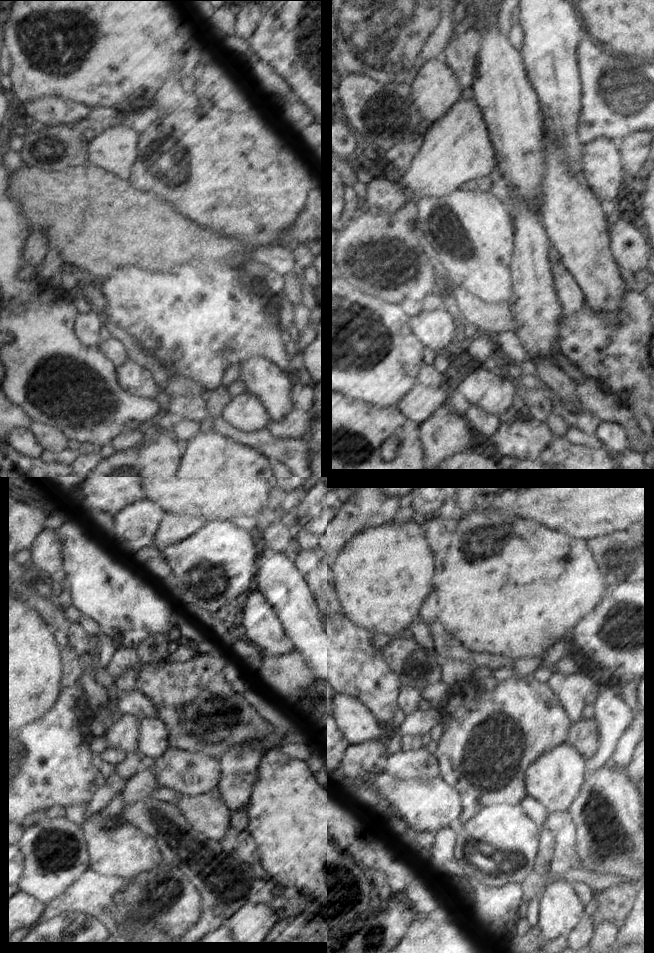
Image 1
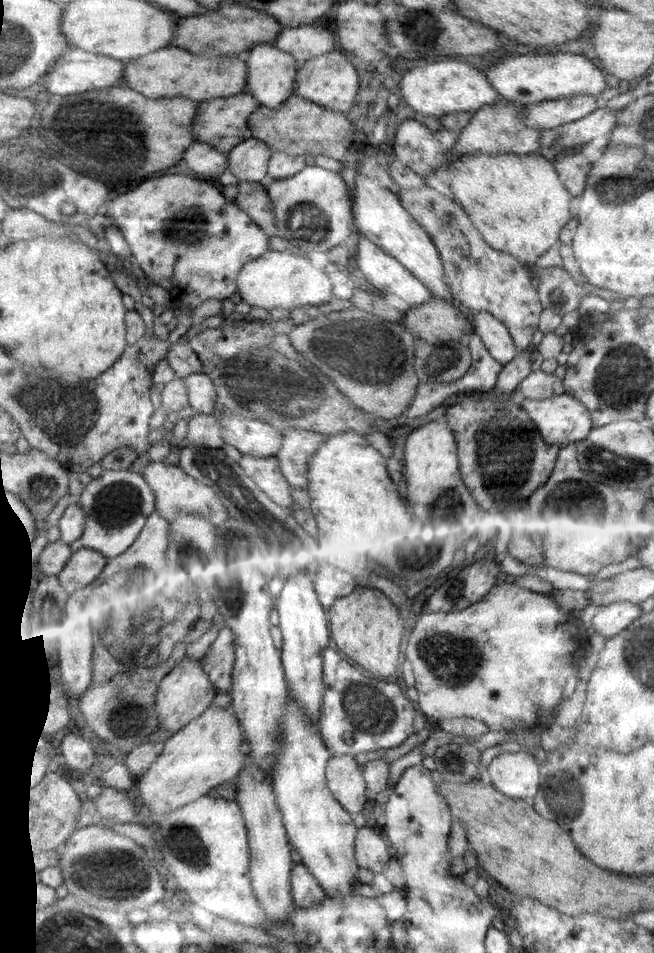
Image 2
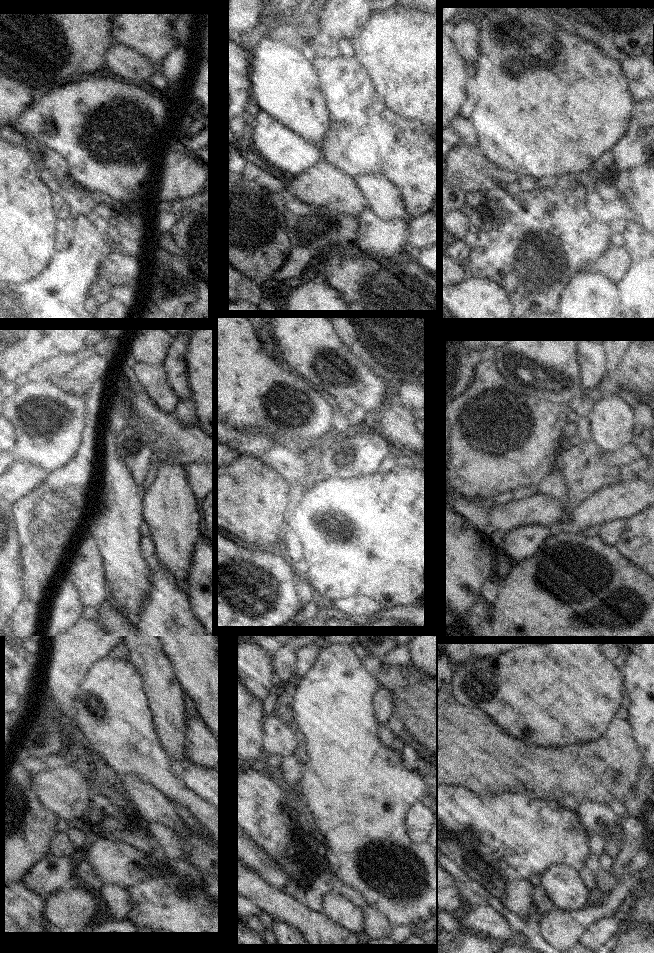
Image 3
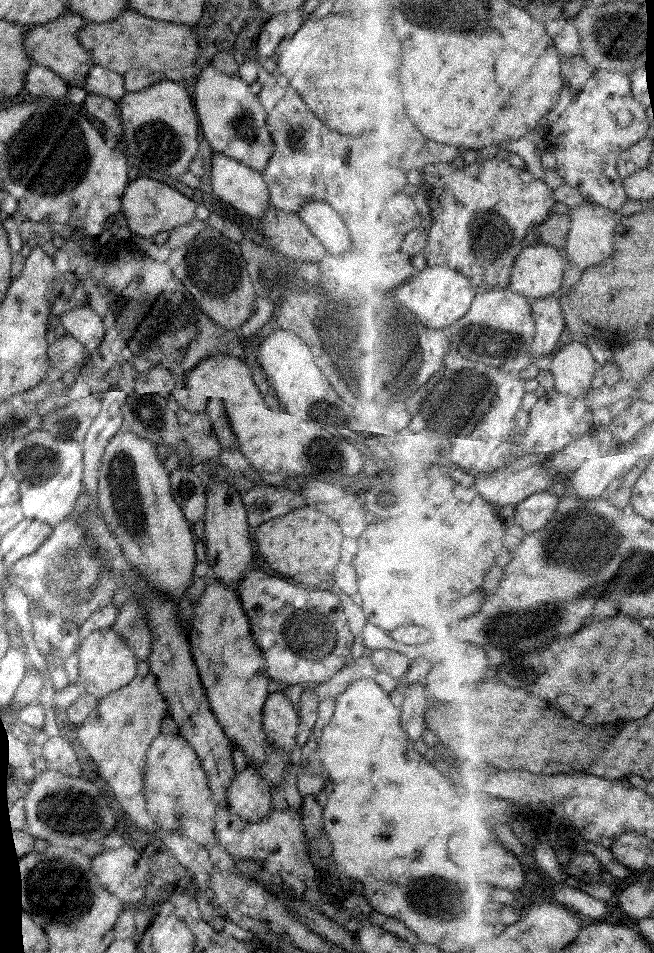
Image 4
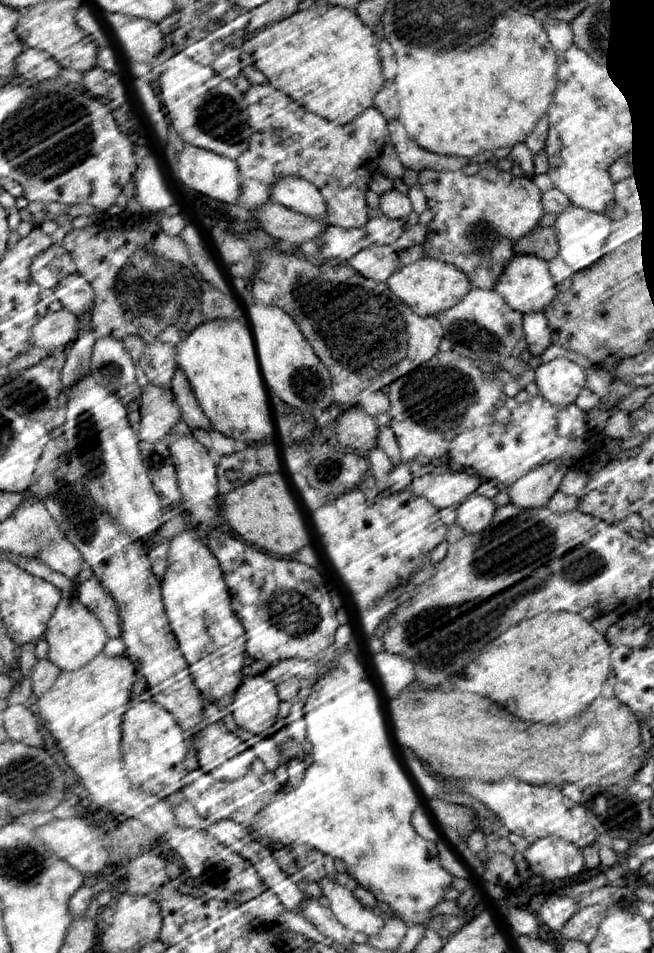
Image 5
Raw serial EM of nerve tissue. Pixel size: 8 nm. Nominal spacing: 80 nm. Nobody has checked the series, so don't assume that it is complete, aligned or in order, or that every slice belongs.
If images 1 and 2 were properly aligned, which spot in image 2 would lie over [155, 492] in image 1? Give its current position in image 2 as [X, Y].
[265, 132]

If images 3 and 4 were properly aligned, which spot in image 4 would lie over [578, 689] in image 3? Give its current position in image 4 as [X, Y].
[623, 671]

